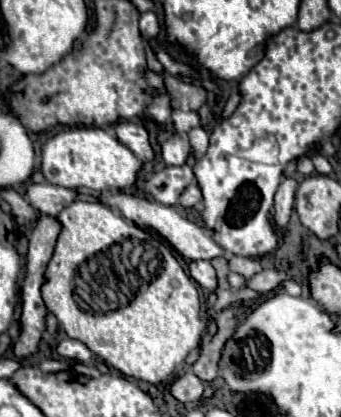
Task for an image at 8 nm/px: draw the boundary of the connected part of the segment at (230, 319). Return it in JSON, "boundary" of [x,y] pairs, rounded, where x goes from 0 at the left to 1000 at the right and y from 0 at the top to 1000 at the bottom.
{"boundary":[[[683,734],[648,743],[630,763],[613,767],[607,801],[589,815],[584,863],[566,873],[566,892],[595,916],[619,911],[613,892],[642,892],[642,859],[654,849],[654,830],[666,825],[666,811],[689,801],[689,782],[695,782],[695,758]]]}

